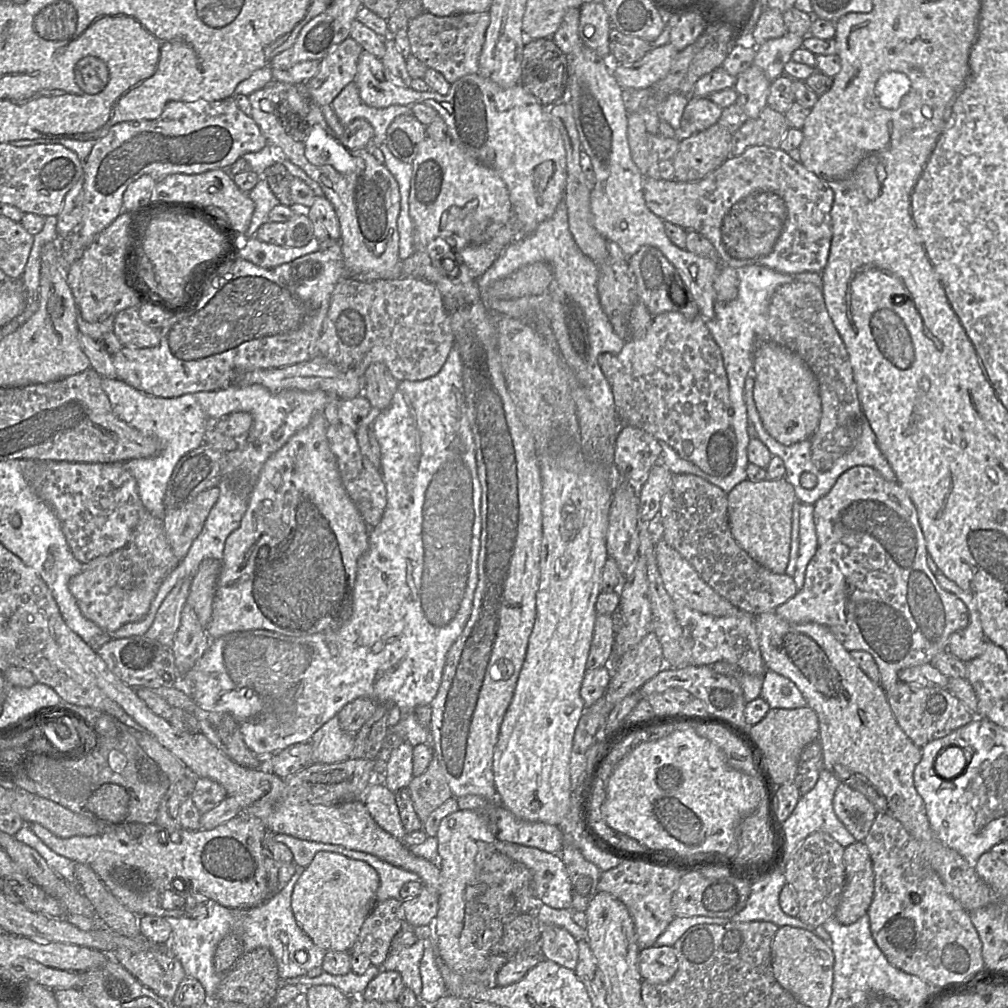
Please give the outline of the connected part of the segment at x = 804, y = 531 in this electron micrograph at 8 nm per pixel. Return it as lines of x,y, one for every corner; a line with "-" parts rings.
801,504
799,521
799,552
793,580
797,591
803,587
807,565
814,556
817,547
817,533
811,504

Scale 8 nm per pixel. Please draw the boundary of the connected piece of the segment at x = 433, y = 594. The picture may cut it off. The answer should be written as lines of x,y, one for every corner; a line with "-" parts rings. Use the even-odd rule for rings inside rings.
452,347
445,364
433,377
399,382
391,405
382,412
376,412
374,420
374,433
381,449
381,472
386,487
387,504
379,524
371,529
369,548
358,562
356,580
348,603
349,610
352,610
350,617
333,629
308,635
286,635
268,630
238,631
223,635
210,641
202,657
173,686
185,692
204,711
231,714
239,723
245,744
258,755
270,755
293,744
310,741
322,725
338,715
346,704
359,697
368,697
379,705
395,704
389,711
390,727
396,725
402,715
414,713
416,707
431,705
442,680
448,651
470,616
478,580
482,489
477,472
475,442
467,416
463,367
458,348

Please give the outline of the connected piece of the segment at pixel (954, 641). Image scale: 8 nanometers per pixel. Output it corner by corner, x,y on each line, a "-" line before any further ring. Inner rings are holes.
939,569
936,574
935,578
940,586
959,598
968,609
967,625
963,629
954,632
950,636
947,645
947,650
951,654
967,664
982,653
986,643
980,613
970,594
967,594
955,582
948,579

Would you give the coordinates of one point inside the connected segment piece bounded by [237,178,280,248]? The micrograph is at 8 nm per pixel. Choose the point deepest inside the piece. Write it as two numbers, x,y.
264,199

